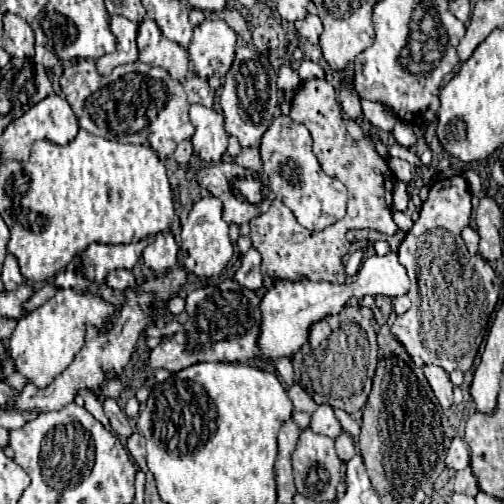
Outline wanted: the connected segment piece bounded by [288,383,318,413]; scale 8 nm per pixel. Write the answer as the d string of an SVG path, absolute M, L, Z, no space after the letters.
M290 385L288 387L288 397L294 403L294 411L306 411L306 413L314 413L316 411L316 403L312 401L312 397L300 387L300 385Z

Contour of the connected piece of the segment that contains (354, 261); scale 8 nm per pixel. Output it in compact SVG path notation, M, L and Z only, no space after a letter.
M368 241L368 245L364 245L364 247L356 249L356 251L350 255L350 259L348 259L348 263L346 263L346 273L348 273L348 275L354 275L354 273L358 271L358 267L360 267L360 263L362 263L364 253L366 253L370 247L372 247L372 241Z

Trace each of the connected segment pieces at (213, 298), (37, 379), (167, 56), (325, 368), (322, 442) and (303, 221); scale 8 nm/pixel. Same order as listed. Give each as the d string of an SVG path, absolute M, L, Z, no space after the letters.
M226 279L220 285L210 285L192 291L186 297L188 321L184 323L184 333L174 333L164 337L146 359L150 369L166 369L178 373L190 365L204 361L230 361L246 363L260 359L258 333L262 333L262 311L258 309L262 295L238 285L234 279Z
M58 289L56 295L52 299L48 299L42 307L38 307L30 315L22 317L10 337L10 355L16 363L18 373L28 377L28 381L34 383L36 387L46 387L56 375L60 375L70 365L70 361L74 361L74 357L78 355L78 349L82 349L82 345L86 343L88 327L96 327L100 333L106 331L106 329L102 329L102 321L106 321L106 317L110 317L110 313L120 313L120 309L116 305L104 301L100 295L96 295L92 291L78 293L74 289Z
M144 19L140 23L138 53L140 53L140 61L162 67L176 81L184 81L184 75L188 71L188 51L176 41L162 37L162 31L150 19Z
M346 305L342 313L324 317L310 327L308 343L294 355L298 369L306 371L310 381L318 381L318 395L330 395L330 405L344 409L346 413L358 413L372 389L372 377L378 363L376 331L372 327L372 311L366 307Z
M304 429L292 453L292 467L294 467L294 481L296 481L298 493L302 493L304 497L310 497L316 503L336 499L336 485L342 479L342 461L336 455L334 439L326 435L318 435L312 429Z
M278 115L262 137L260 155L264 173L270 179L270 189L294 213L302 227L310 231L322 231L344 217L346 187L320 169L320 163L312 151L310 131L304 125L290 121L290 117L286 115Z

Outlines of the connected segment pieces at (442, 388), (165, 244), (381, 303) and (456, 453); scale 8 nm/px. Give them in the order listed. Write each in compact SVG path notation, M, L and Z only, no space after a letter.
M426 365L424 367L424 375L436 395L436 399L440 401L442 409L450 409L452 403L454 403L454 397L452 397L452 381L448 377L448 373L436 365Z
M158 233L150 245L142 251L144 263L156 271L156 273L166 273L170 267L176 265L176 255L178 255L178 243L172 233Z
M377 295L374 298L375 303L374 307L372 307L374 319L376 319L376 323L380 326L386 325L386 323L388 323L388 317L390 317L390 313L392 313L392 301L382 295Z
M454 437L452 439L452 445L448 449L448 455L446 455L446 465L452 467L452 469L466 469L468 467L468 447L464 443L462 437Z

